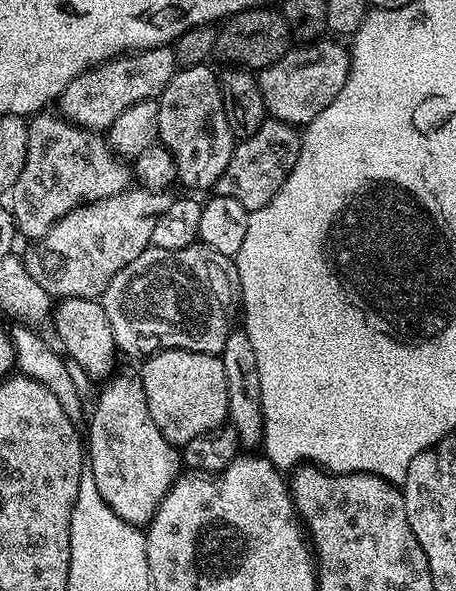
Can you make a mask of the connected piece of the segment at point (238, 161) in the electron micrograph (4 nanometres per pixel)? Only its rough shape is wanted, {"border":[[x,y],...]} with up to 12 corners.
{"border":[[266,118],[215,185],[249,213],[279,194],[301,132]]}

